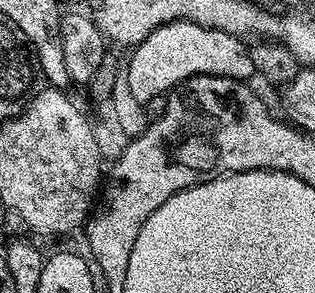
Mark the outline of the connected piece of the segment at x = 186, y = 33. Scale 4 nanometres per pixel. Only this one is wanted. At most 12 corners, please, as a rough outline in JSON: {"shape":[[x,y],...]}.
{"shape":[[188,21],[130,50],[145,102],[197,75],[256,76],[248,42]]}

